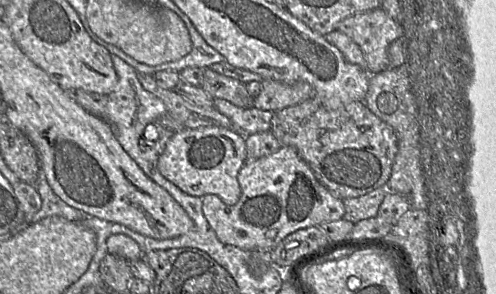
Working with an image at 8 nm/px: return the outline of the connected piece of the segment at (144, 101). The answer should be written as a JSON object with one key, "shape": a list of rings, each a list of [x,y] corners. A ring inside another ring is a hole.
{"shape":[[[113,54],[112,63],[120,79],[120,84],[116,84],[116,92],[113,95],[108,95],[105,121],[112,127],[113,133],[123,149],[138,164],[142,171],[156,184],[168,190],[178,202],[179,197],[183,196],[176,191],[176,185],[161,175],[157,167],[160,155],[163,153],[168,140],[175,132],[156,126],[158,134],[156,141],[147,142],[143,138],[146,126],[150,123],[155,123],[167,114],[167,108],[161,99],[142,87],[138,80],[138,72],[133,67]]]}

